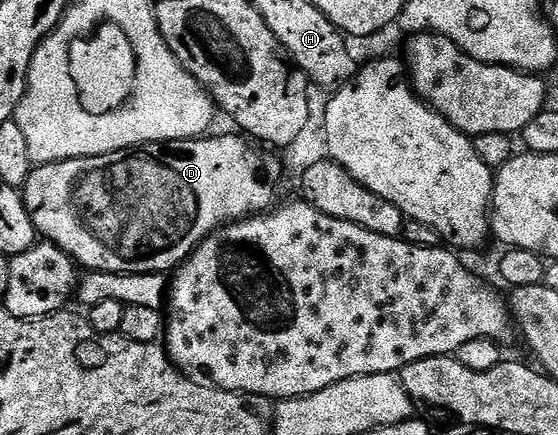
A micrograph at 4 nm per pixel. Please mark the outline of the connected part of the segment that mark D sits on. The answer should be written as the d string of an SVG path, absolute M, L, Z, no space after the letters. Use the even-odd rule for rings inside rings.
M236 135L171 140L102 156L42 164L34 167L24 186L25 208L38 233L48 243L63 249L82 269L172 273L220 225L270 211L278 203L280 162L269 153L272 151L262 150L244 135Z

